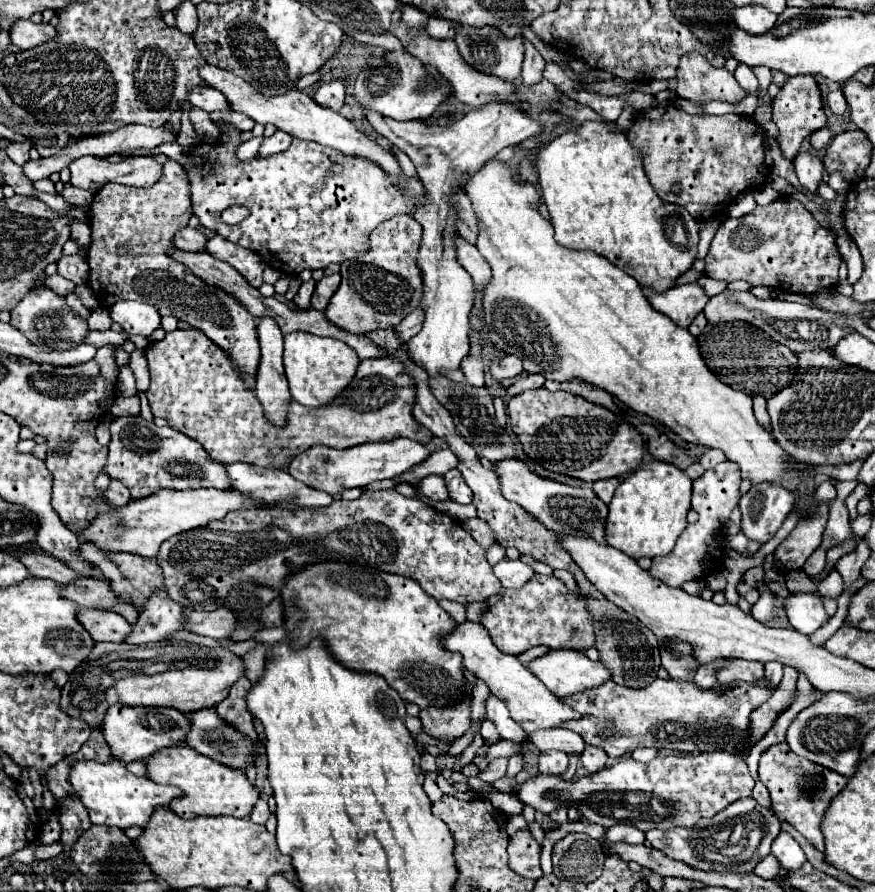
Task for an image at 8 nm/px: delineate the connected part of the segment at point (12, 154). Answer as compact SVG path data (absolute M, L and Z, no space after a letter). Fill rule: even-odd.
M28 141L8 143L8 145L6 145L6 153L8 153L8 157L10 157L16 165L26 165L26 163L30 161L30 155L28 155L30 147L32 147L32 145L30 145Z

